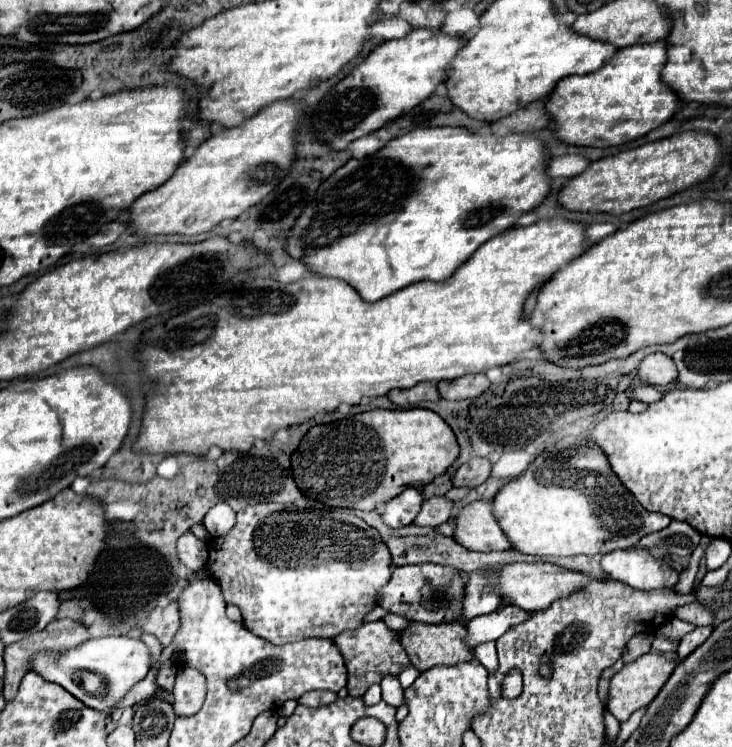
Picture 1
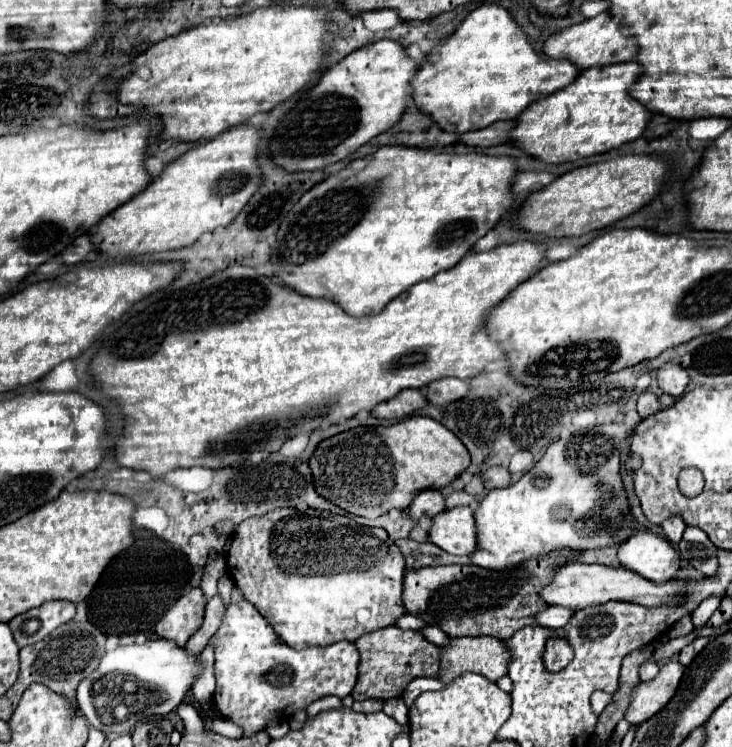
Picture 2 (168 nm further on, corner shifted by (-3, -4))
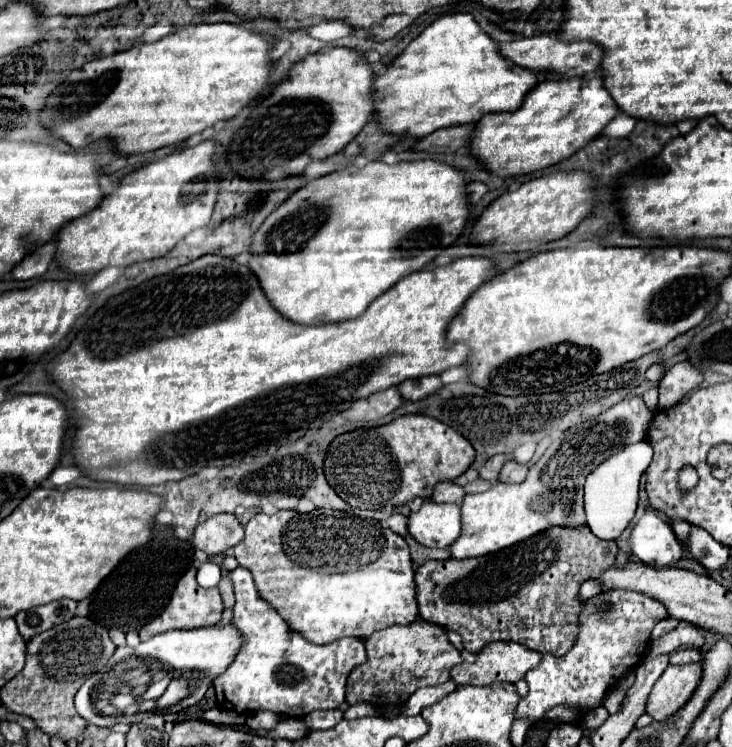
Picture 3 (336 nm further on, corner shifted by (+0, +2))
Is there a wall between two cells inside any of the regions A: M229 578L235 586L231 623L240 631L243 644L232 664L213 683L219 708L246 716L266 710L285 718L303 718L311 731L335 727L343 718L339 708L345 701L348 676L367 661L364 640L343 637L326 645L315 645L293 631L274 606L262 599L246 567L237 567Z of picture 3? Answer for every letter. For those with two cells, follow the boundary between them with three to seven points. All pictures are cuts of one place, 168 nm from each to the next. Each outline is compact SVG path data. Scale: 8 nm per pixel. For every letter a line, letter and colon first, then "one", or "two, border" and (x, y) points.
A: two, border (338, 709), (316, 709), (302, 717)

